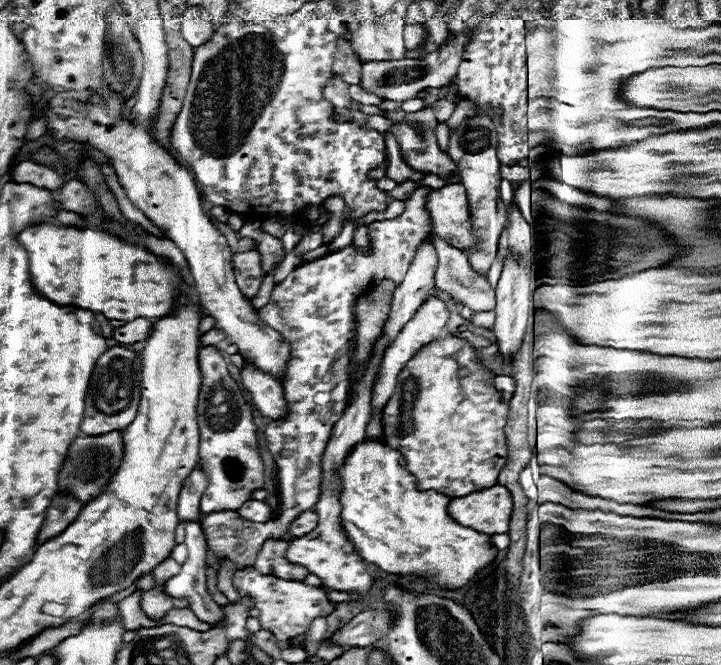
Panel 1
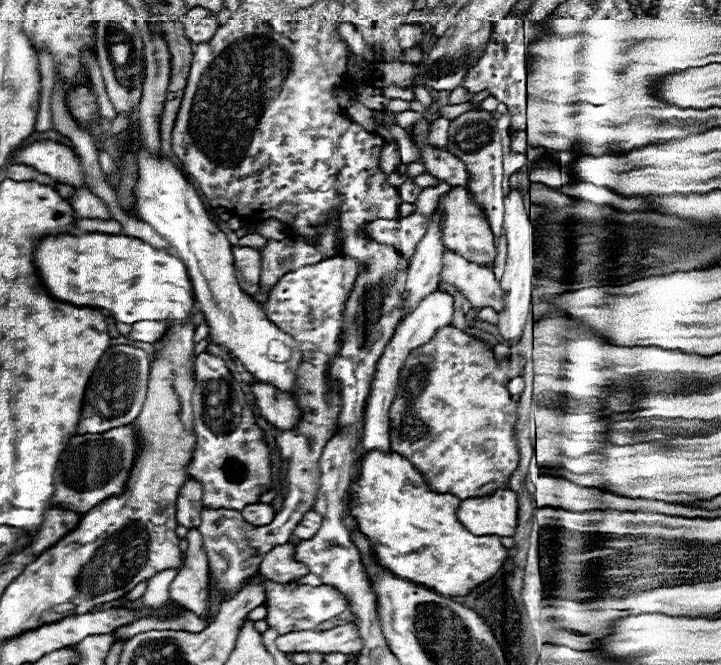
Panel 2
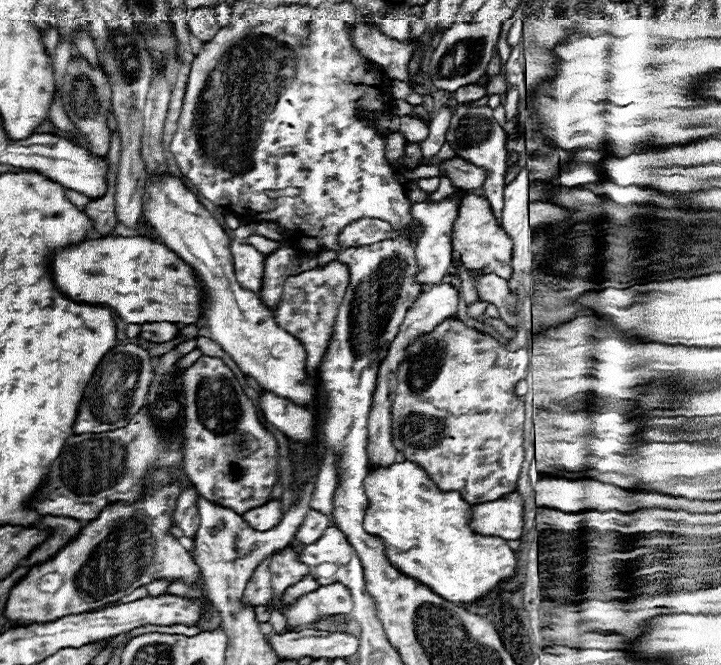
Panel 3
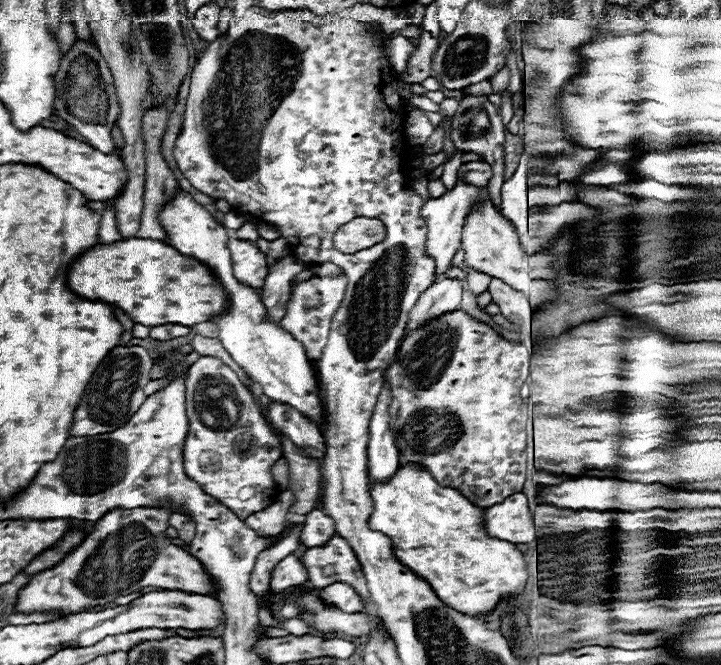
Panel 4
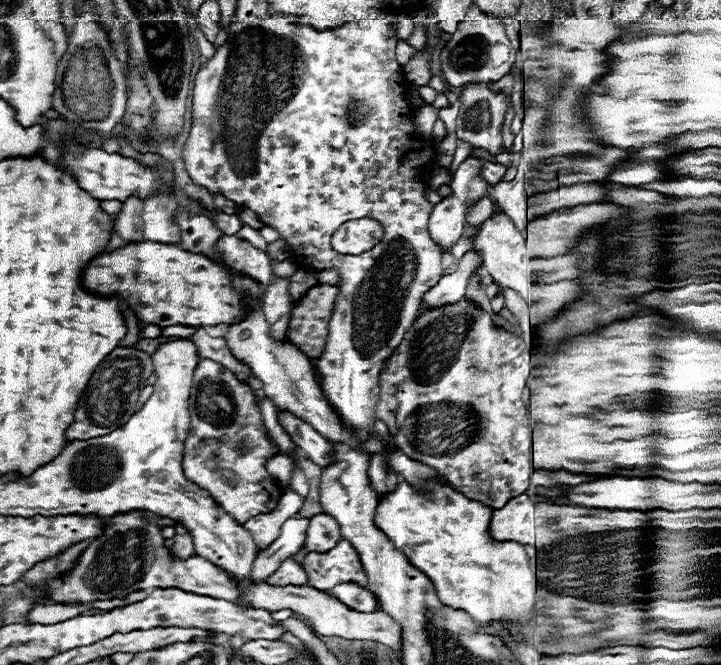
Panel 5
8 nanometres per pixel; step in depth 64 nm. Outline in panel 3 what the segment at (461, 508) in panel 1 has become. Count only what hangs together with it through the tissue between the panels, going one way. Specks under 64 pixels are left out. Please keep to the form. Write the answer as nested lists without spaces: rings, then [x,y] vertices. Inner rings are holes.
[[[512,492],[488,504],[474,504],[472,528],[484,536],[500,536],[504,540],[522,540],[524,534],[524,500]]]

